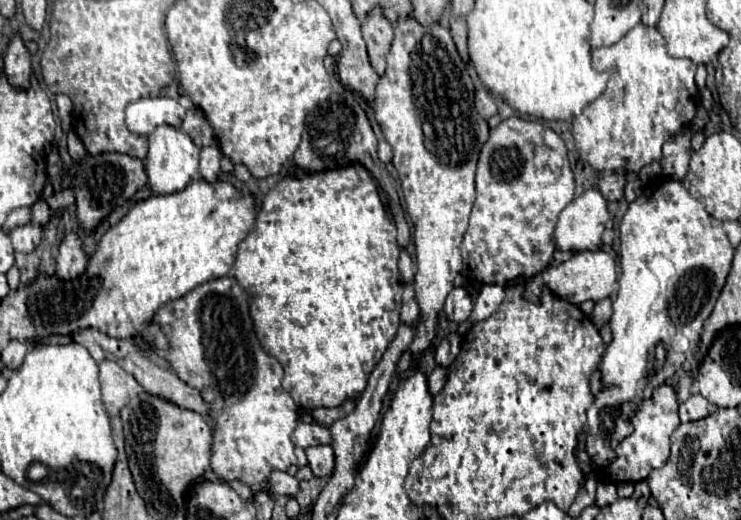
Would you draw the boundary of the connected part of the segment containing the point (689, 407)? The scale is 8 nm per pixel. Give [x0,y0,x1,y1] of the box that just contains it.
[680,394,713,421]

